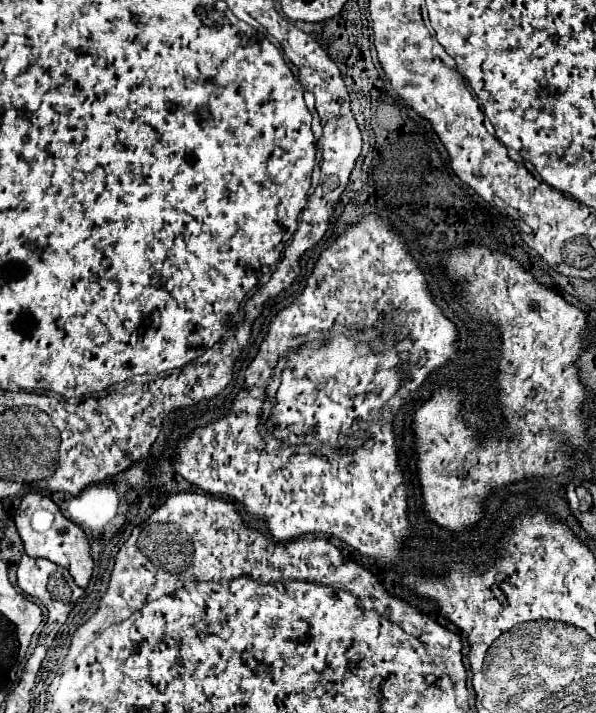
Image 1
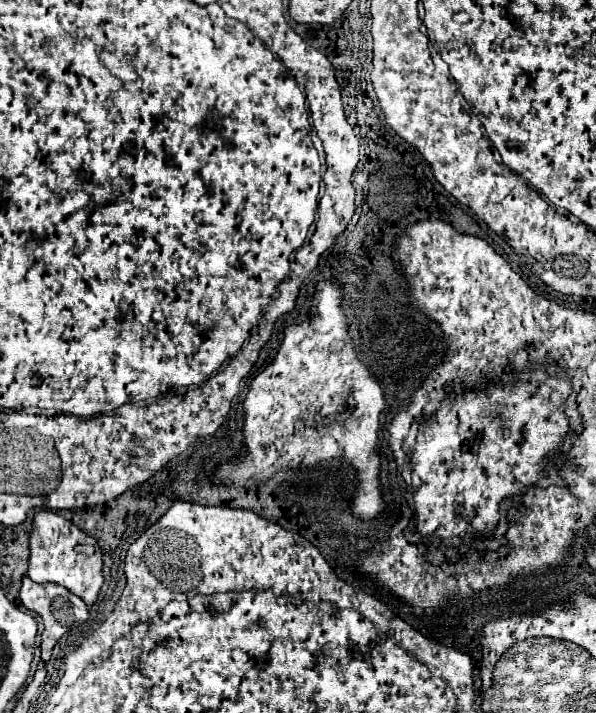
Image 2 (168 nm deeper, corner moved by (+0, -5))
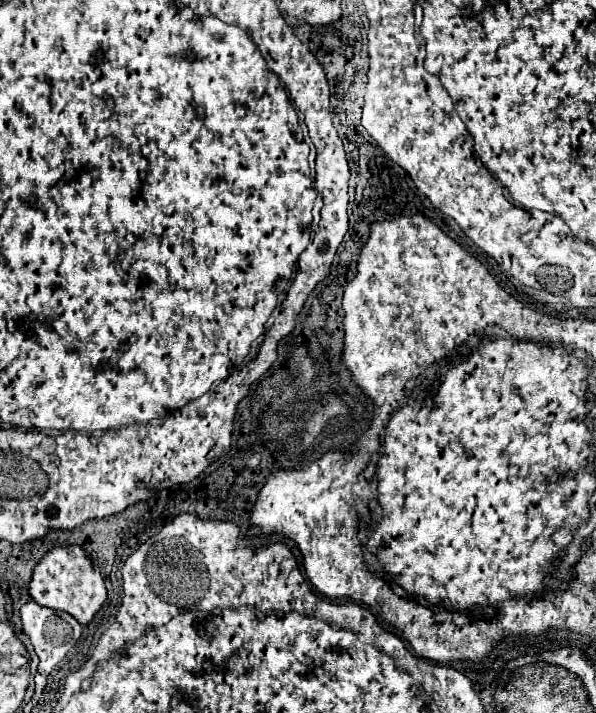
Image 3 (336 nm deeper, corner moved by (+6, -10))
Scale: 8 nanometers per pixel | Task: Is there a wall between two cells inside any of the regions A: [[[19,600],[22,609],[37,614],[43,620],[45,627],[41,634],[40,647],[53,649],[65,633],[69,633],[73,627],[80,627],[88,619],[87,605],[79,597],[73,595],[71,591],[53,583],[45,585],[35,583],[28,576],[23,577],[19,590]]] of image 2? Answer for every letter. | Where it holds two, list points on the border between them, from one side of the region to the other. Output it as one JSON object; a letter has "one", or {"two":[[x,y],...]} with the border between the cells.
{"A":"one"}

